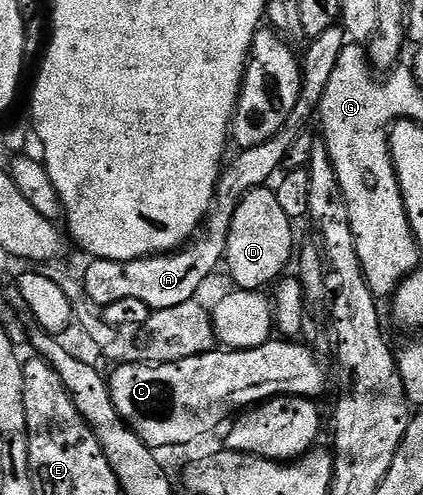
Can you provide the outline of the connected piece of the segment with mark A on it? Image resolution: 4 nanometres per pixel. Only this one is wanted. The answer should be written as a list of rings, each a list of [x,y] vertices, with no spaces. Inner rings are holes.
[[[337,25],[331,27],[321,37],[309,42],[309,49],[301,60],[301,82],[299,99],[280,130],[270,141],[262,145],[243,148],[233,160],[232,158],[221,170],[219,183],[216,186],[214,201],[211,202],[207,217],[198,234],[185,246],[174,252],[162,255],[151,255],[130,262],[114,262],[109,259],[95,259],[89,262],[82,282],[84,292],[93,304],[107,309],[122,300],[136,299],[148,306],[149,310],[161,311],[195,300],[195,295],[204,281],[225,260],[228,247],[229,229],[233,215],[237,211],[242,197],[255,188],[269,184],[274,173],[285,164],[287,154],[294,141],[307,132],[311,119],[317,116],[326,91],[327,82],[334,73],[335,62],[348,41],[344,28]]]

